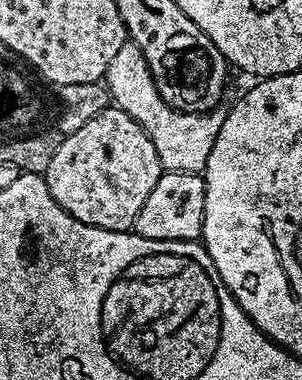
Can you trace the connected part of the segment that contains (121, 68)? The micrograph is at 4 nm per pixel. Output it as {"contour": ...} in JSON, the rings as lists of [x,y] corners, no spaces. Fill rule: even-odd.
{"contour":[[[132,42],[120,46],[116,58],[112,58],[112,66],[108,66],[104,83],[110,91],[111,101],[117,108],[124,110],[149,136],[152,136],[152,144],[160,154],[160,162],[165,171],[205,173],[208,154],[212,154],[216,134],[220,134],[223,118],[221,111],[211,110],[199,114],[178,112],[170,108],[168,102],[164,102],[164,98],[160,98],[156,90],[144,54]]]}

